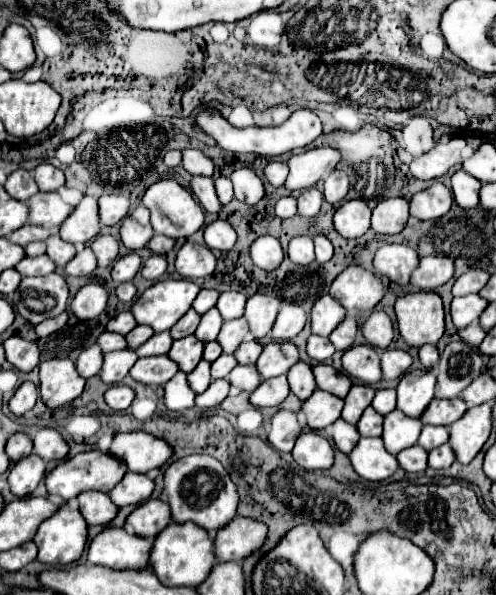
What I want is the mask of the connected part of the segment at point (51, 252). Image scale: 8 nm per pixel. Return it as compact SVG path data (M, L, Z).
M59 235L49 237L45 243L47 243L47 255L55 261L57 267L65 267L77 253L77 249L71 243L63 241Z

